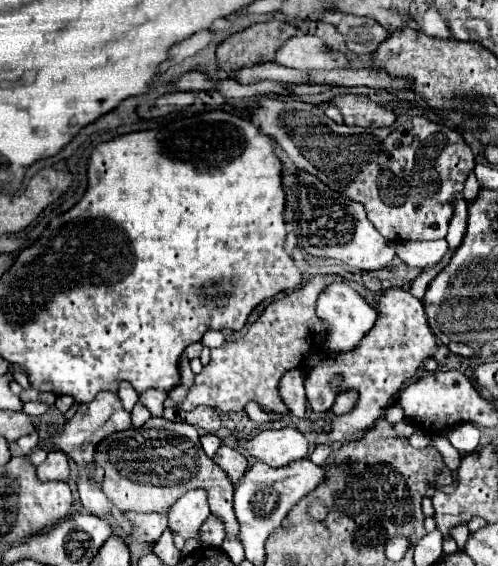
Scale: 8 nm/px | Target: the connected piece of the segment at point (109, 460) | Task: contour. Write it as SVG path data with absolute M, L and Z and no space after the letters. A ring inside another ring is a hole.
M150 418L140 428L128 428L110 434L104 438L94 452L94 464L104 468L104 480L102 480L102 492L112 500L116 508L122 512L164 512L168 510L186 490L192 488L204 488L208 492L209 507L216 516L222 520L226 536L238 536L238 520L234 516L233 494L234 484L230 484L230 478L224 470L220 470L202 450L200 446L200 434L190 424L178 424L170 422L166 418Z

